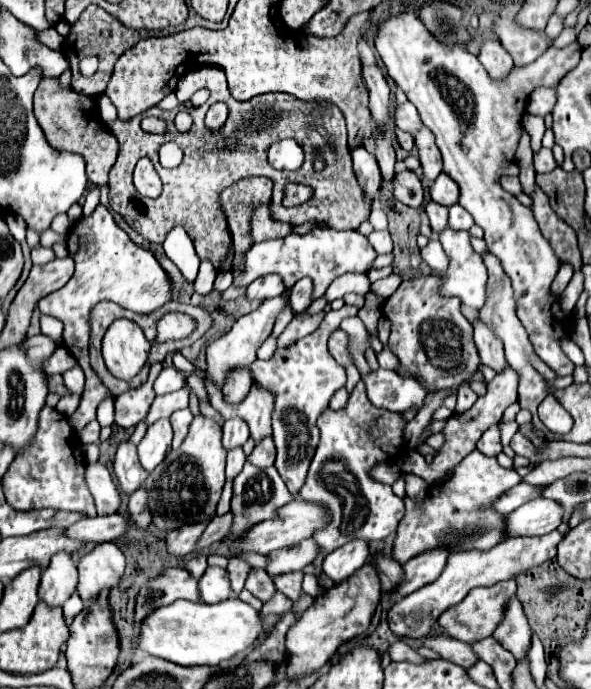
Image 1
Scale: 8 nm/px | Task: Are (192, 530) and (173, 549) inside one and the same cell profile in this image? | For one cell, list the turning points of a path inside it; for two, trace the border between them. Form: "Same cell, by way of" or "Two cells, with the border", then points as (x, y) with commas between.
Same cell, by way of (181, 539)

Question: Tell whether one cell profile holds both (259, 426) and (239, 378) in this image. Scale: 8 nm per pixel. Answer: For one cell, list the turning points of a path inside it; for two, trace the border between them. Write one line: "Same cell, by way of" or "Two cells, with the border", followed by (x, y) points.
Two cells, with the border (221, 388), (224, 399), (229, 404), (240, 404), (240, 401), (247, 397), (253, 384)

